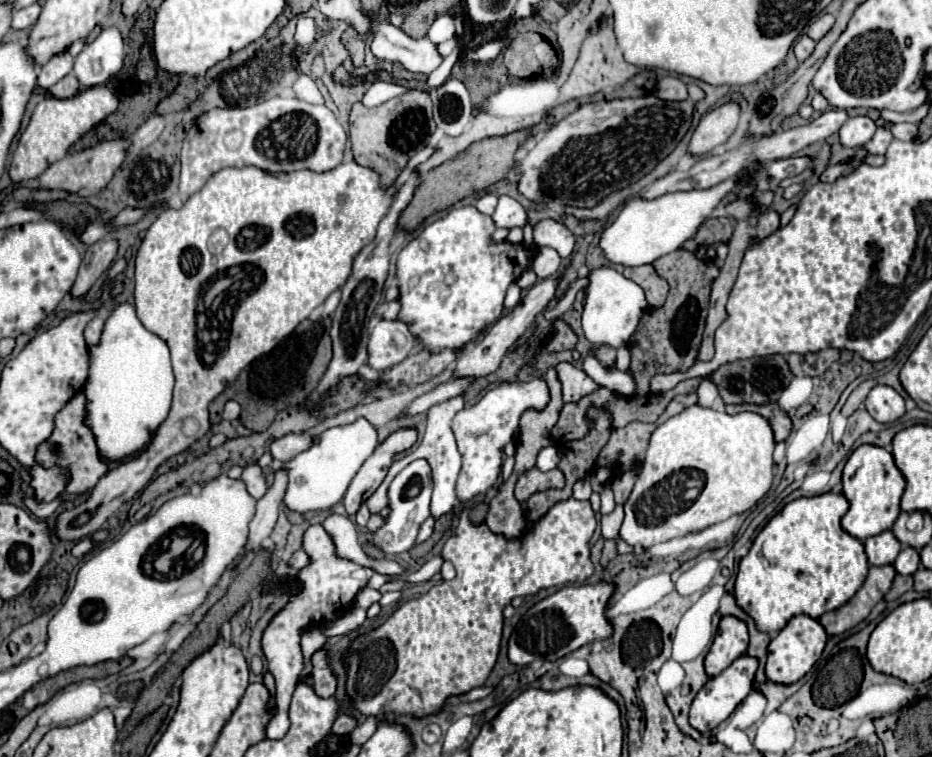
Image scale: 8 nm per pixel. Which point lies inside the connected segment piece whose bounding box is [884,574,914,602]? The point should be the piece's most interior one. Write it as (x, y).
(901, 584)

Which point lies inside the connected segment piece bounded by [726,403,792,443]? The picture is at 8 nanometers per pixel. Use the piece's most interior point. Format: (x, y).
(780, 422)

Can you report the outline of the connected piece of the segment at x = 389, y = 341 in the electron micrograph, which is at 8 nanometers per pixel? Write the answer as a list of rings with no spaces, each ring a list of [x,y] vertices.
[[[378,321],[368,341],[368,365],[376,371],[386,371],[408,357],[416,347],[414,337],[400,321]]]

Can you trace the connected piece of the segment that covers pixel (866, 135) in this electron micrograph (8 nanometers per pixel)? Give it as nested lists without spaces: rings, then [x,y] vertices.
[[[852,117],[840,127],[838,135],[844,147],[856,149],[856,147],[862,147],[866,141],[870,141],[874,131],[876,131],[876,125],[870,117]]]

